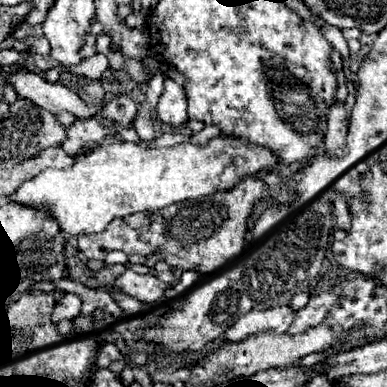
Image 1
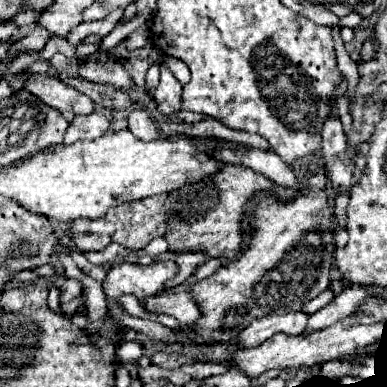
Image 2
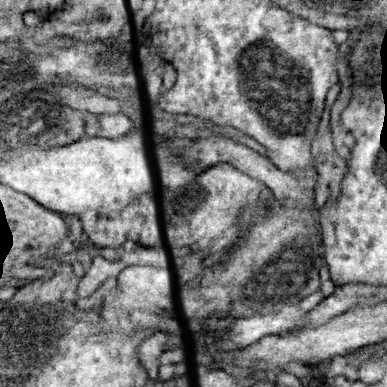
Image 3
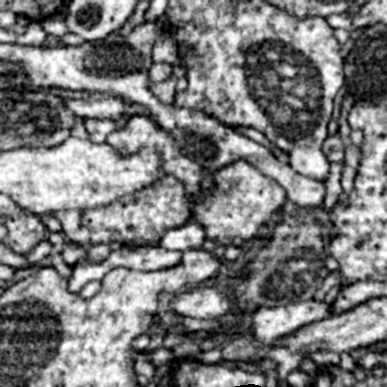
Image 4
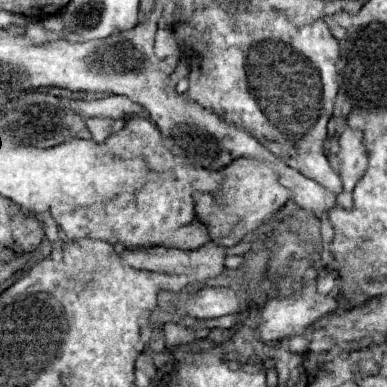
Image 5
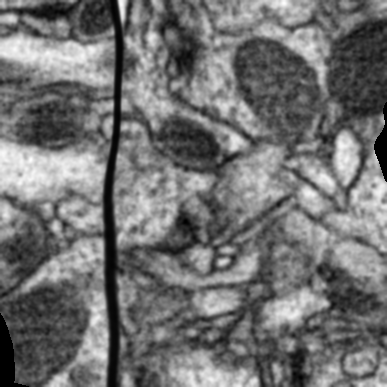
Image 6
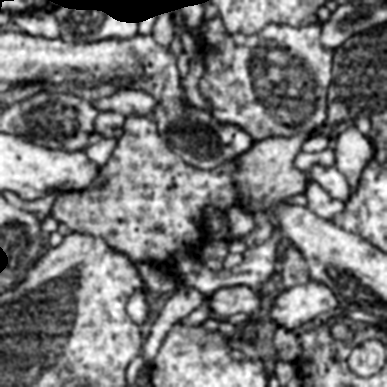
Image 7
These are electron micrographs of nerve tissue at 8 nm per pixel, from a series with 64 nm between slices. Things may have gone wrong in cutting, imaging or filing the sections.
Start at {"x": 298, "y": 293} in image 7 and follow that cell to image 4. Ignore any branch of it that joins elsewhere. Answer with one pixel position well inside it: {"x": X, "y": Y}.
{"x": 270, "y": 324}

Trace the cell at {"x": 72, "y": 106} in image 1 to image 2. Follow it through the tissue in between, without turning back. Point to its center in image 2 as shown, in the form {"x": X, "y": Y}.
{"x": 47, "y": 88}

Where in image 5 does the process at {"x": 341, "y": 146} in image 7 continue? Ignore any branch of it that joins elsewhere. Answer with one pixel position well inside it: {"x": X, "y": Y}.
{"x": 354, "y": 161}

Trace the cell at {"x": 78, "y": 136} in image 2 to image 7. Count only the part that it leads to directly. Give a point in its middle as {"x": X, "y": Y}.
{"x": 110, "y": 125}

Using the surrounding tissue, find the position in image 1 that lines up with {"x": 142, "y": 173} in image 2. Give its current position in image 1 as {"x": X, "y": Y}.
{"x": 147, "y": 182}

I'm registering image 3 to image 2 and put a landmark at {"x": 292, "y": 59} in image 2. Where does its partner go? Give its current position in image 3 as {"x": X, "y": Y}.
{"x": 285, "y": 60}

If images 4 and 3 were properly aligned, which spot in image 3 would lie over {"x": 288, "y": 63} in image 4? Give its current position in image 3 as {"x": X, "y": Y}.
{"x": 281, "y": 64}

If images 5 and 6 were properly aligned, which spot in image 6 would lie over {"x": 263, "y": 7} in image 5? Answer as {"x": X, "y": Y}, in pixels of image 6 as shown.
{"x": 252, "y": 8}

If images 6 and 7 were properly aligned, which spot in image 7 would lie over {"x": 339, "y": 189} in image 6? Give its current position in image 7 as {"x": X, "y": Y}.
{"x": 345, "y": 189}

